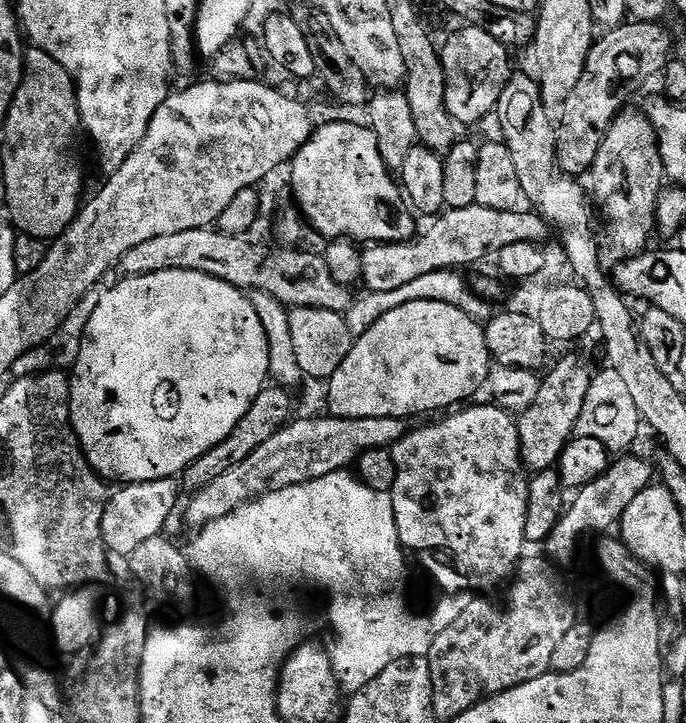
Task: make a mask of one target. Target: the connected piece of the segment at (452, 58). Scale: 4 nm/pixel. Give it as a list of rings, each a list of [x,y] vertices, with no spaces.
[[[467,26],[459,29],[440,48],[440,61],[442,70],[446,76],[446,110],[456,119],[457,125],[476,124],[479,120],[484,120],[493,115],[496,111],[498,98],[502,98],[502,90],[506,90],[506,82],[514,75],[512,60],[509,49],[502,46],[502,42],[490,38],[486,30],[469,28]]]

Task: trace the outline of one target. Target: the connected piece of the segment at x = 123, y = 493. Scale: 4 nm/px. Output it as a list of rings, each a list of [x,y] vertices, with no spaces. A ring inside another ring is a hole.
[[[175,479],[129,484],[121,487],[117,496],[115,493],[109,499],[108,509],[102,518],[104,545],[108,547],[109,553],[116,555],[117,552],[124,558],[131,557],[134,550],[150,543],[165,531],[164,523],[171,518],[176,508],[176,484]]]

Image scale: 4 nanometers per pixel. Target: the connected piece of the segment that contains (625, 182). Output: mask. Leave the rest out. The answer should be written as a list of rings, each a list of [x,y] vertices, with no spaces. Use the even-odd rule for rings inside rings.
[[[629,106],[616,115],[590,173],[591,199],[608,219],[608,236],[624,258],[641,255],[651,245],[648,243],[652,240],[652,232],[654,236],[657,231],[656,207],[666,187],[654,126],[643,111],[635,112],[634,108]]]

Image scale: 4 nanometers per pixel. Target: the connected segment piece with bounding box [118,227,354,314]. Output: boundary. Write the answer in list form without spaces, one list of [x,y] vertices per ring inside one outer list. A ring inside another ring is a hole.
[[[211,227],[182,230],[182,234],[166,234],[163,238],[150,238],[150,242],[142,242],[142,246],[134,246],[130,254],[120,259],[118,272],[127,278],[162,274],[162,270],[194,270],[198,274],[210,274],[210,278],[218,278],[245,294],[270,294],[270,298],[276,298],[289,310],[317,308],[343,314],[354,303],[353,289],[334,282],[323,255],[290,252],[286,248],[272,248],[267,252],[250,241],[242,236],[227,236]]]

